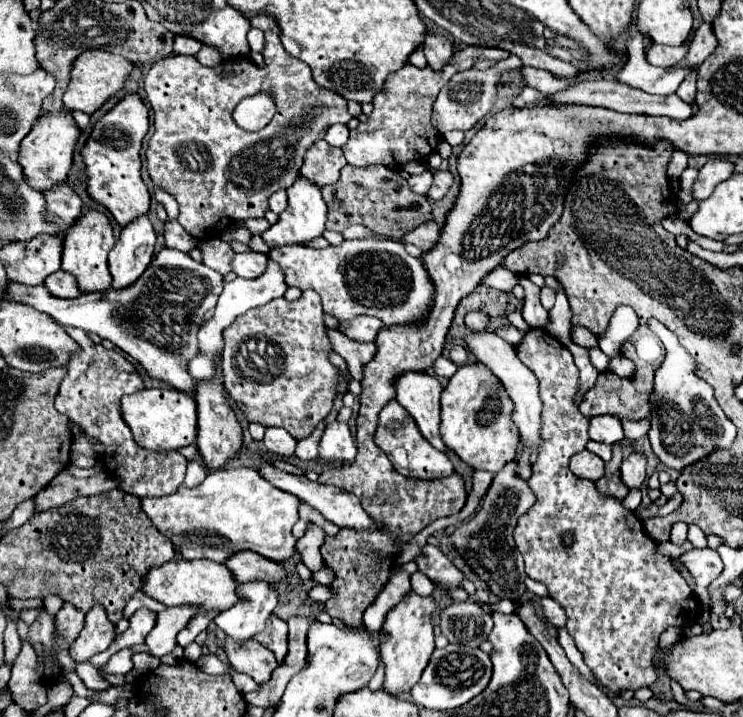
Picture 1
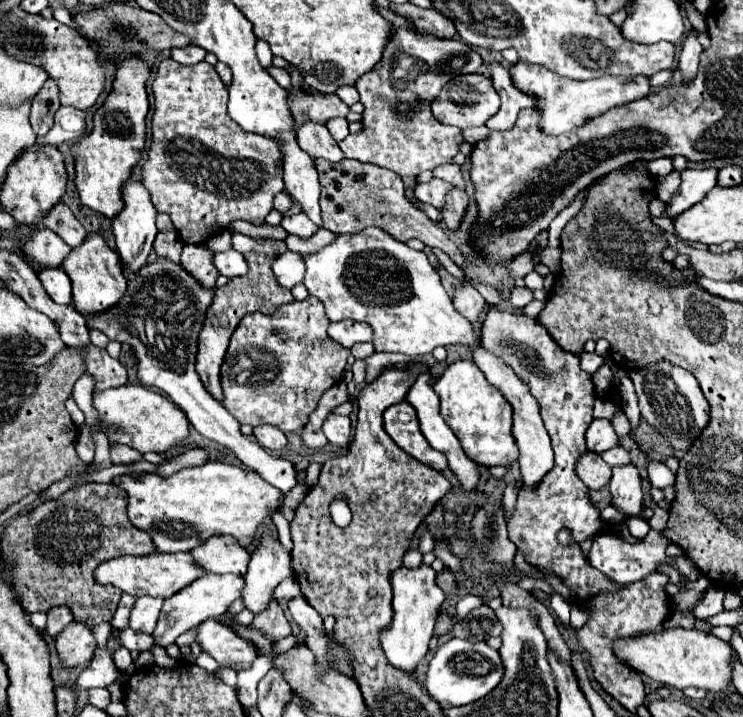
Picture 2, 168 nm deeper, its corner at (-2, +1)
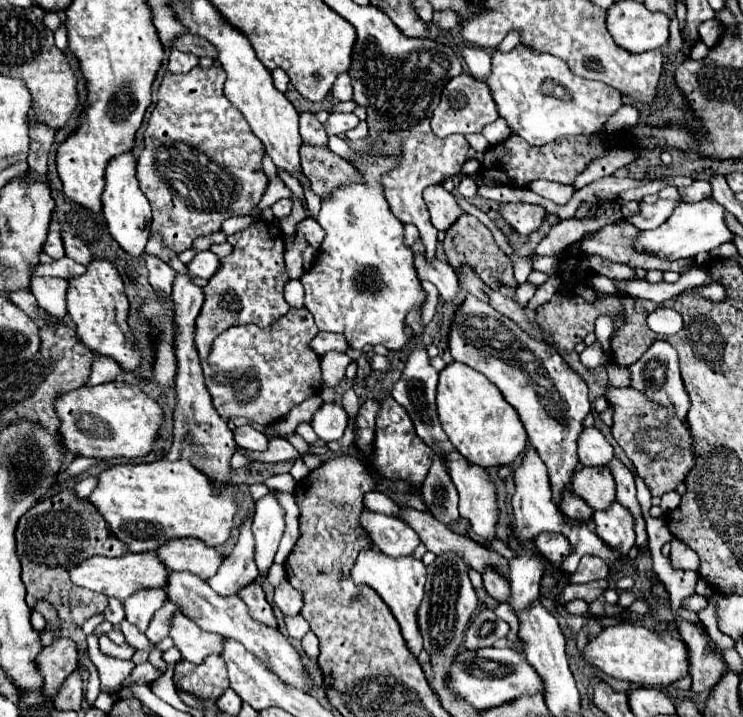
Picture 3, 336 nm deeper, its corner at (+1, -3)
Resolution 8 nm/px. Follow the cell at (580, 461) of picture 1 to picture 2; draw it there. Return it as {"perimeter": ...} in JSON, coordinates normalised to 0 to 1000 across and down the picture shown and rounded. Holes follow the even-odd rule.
{"perimeter":[[[790,630],[777,644],[777,664],[793,683],[809,683],[822,669],[822,650],[801,630]]]}

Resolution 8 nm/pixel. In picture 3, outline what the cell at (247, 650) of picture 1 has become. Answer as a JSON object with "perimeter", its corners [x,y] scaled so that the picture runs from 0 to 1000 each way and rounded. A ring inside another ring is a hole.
{"perimeter":[[[237,856],[231,862],[231,893],[234,901],[245,909],[245,918],[261,926],[269,926],[280,912],[299,912],[301,890],[296,884],[275,881],[264,873],[261,865]]]}

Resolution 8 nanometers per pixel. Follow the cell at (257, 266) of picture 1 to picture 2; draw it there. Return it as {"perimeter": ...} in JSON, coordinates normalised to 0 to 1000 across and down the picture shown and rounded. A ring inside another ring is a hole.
{"perimeter":[[[303,349],[303,351],[292,351],[289,354],[289,374],[295,377],[295,382],[314,388],[314,385],[327,385],[332,382],[332,365],[327,360],[327,354],[316,351],[316,349]]]}

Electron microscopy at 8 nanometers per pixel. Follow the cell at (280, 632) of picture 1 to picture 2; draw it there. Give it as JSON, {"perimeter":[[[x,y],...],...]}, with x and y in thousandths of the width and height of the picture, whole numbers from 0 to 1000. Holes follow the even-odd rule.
{"perimeter":[[[365,837],[365,845],[359,845],[359,851],[354,851],[354,856],[343,856],[343,865],[338,873],[357,881],[357,887],[365,893],[378,893],[392,884],[392,873],[389,873],[378,845],[370,837]]]}

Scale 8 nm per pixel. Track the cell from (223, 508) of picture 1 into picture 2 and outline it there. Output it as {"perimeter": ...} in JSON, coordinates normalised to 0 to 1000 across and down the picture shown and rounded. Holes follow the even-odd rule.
{"perimeter":[[[279,644],[265,653],[246,653],[227,667],[214,661],[190,661],[190,664],[157,664],[149,672],[171,689],[171,717],[182,736],[203,745],[209,764],[214,770],[254,770],[257,764],[276,756],[281,748],[308,745],[324,762],[335,762],[346,750],[346,739],[365,731],[365,711],[373,711],[376,683],[357,672],[346,658],[330,656],[322,650],[300,644]]]}

